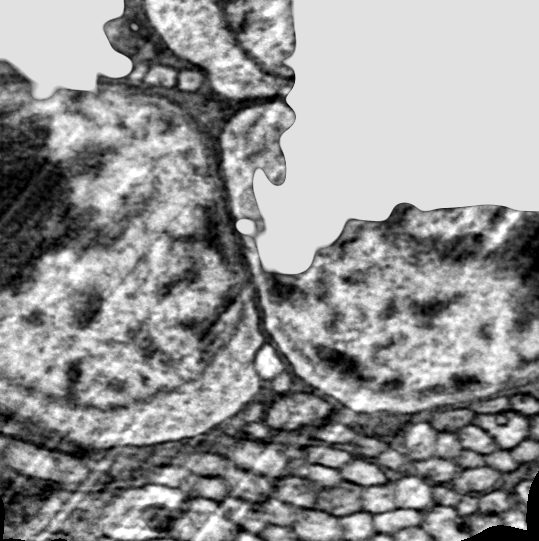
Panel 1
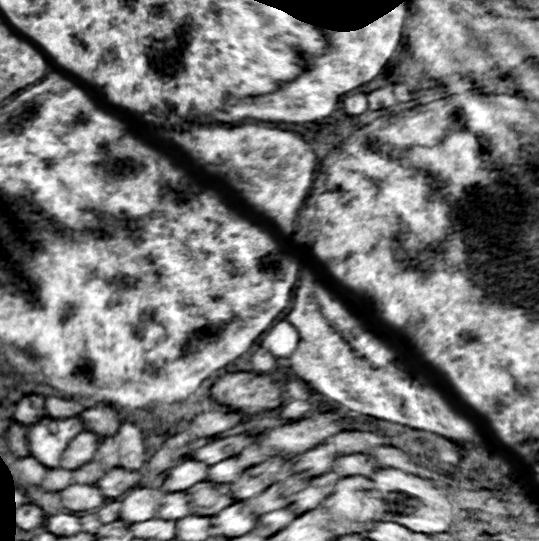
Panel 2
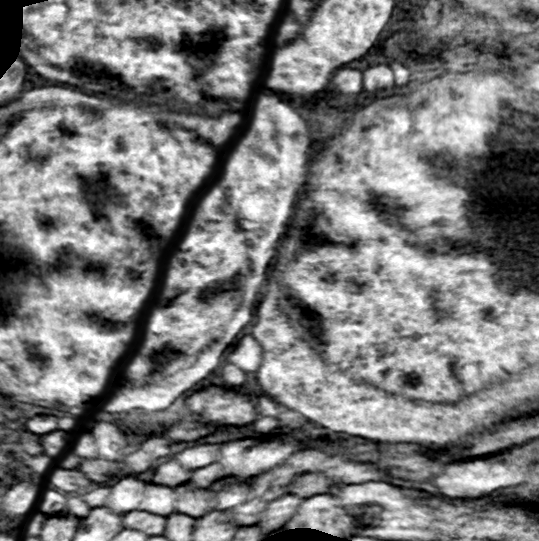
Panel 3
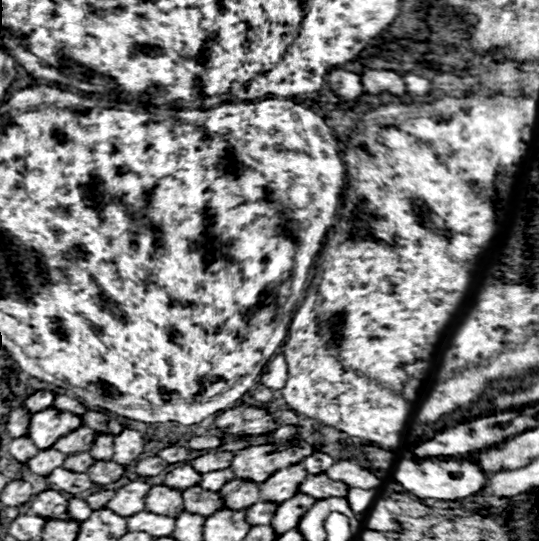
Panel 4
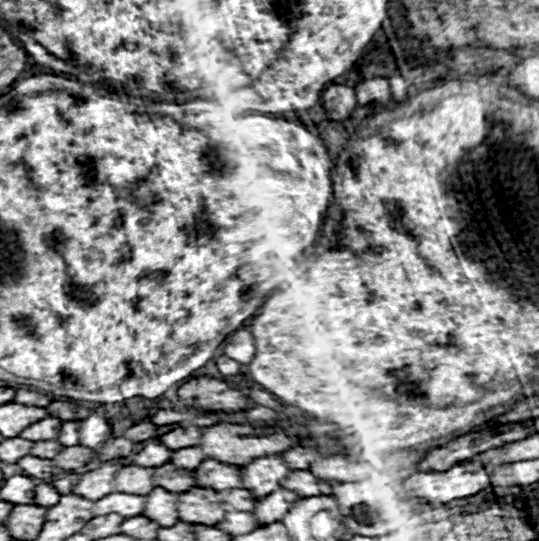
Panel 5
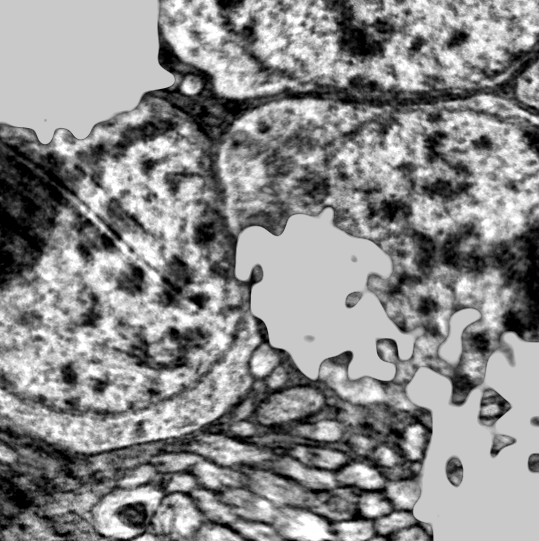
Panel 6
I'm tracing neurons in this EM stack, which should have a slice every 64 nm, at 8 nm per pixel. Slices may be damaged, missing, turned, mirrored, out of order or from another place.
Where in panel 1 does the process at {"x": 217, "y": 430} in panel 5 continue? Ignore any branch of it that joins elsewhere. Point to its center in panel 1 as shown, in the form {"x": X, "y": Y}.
{"x": 274, "y": 461}

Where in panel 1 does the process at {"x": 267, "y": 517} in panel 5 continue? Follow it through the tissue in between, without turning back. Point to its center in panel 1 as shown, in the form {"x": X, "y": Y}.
{"x": 241, "y": 510}

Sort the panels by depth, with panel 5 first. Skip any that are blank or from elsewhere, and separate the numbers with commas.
5, 4, 3, 1, 2, 6

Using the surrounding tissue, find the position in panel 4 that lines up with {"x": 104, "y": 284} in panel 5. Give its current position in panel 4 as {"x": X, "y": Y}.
{"x": 133, "y": 304}

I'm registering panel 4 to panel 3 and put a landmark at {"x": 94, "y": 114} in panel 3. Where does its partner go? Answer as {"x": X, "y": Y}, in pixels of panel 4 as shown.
{"x": 86, "y": 117}

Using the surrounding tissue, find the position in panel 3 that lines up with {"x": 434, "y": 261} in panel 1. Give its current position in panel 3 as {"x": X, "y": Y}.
{"x": 111, "y": 276}

